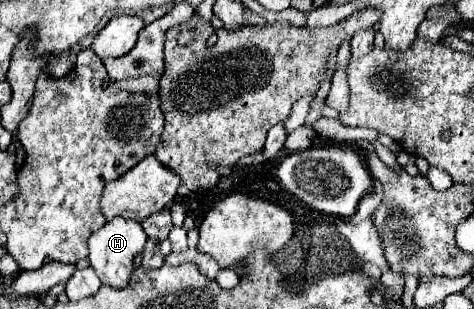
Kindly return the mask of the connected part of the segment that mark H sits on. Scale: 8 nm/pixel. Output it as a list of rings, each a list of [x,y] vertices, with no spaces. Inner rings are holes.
[[[114,218],[106,222],[100,230],[92,232],[88,238],[88,248],[90,248],[88,260],[94,272],[98,274],[100,282],[112,288],[126,288],[130,274],[134,270],[134,258],[142,252],[146,238],[148,236],[142,230],[142,226],[136,220],[126,220],[126,218]]]

